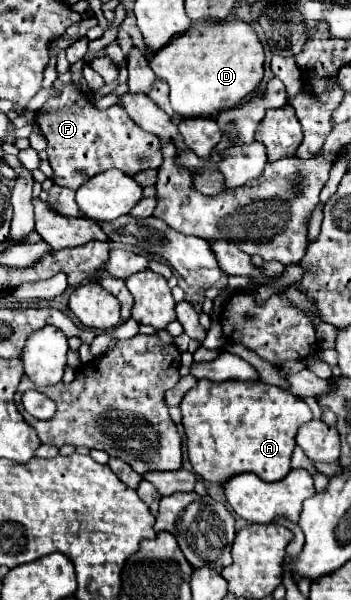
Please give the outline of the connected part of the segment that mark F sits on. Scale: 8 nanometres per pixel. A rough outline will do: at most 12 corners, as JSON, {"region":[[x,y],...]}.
{"region":[[72,84],[36,110],[54,184],[162,164],[160,140]]}

